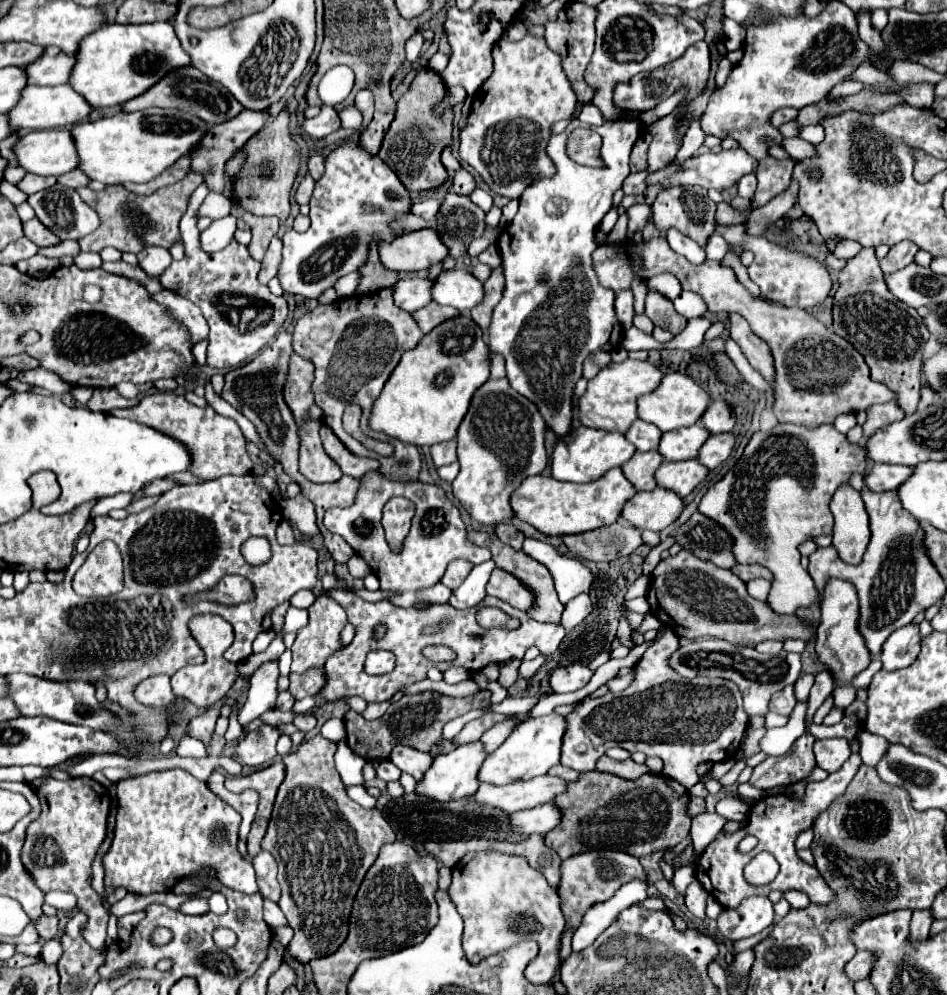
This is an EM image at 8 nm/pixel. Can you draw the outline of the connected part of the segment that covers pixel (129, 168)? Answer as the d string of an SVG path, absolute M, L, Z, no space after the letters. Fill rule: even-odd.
M146 108L130 114L116 114L94 122L76 124L72 140L78 152L78 168L90 178L104 184L122 182L148 182L156 174L172 166L180 156L188 156L188 150L204 136L208 126L182 110Z

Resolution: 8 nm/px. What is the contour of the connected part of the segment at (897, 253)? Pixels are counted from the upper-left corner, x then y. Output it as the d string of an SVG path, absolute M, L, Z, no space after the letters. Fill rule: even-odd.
M898 242L890 248L886 258L880 260L880 268L884 274L894 274L896 270L902 270L908 266L918 252L918 246L914 242Z

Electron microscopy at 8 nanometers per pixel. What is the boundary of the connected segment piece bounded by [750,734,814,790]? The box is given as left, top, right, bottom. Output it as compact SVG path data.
M804 734L792 744L792 748L788 750L790 754L768 756L762 764L754 768L750 784L760 790L770 790L806 778L814 768L812 744L814 738L810 734Z

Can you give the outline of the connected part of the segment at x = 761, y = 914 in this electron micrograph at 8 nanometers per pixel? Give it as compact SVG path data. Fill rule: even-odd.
M746 898L736 910L722 910L718 916L718 930L728 940L754 936L774 922L774 908L768 898Z

